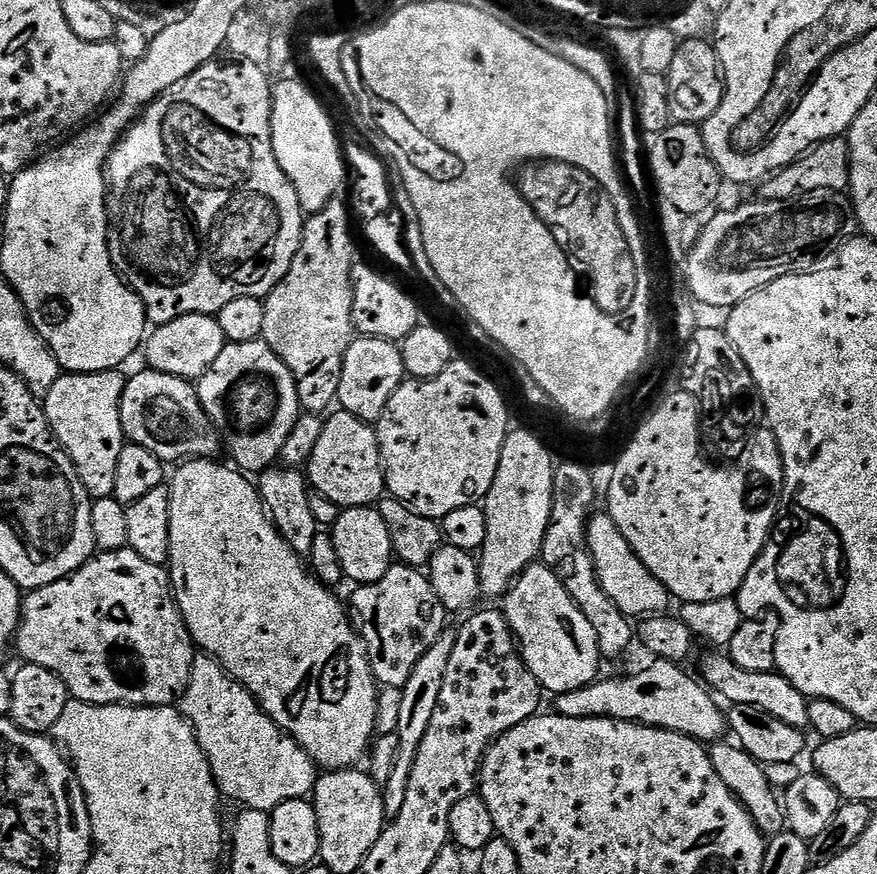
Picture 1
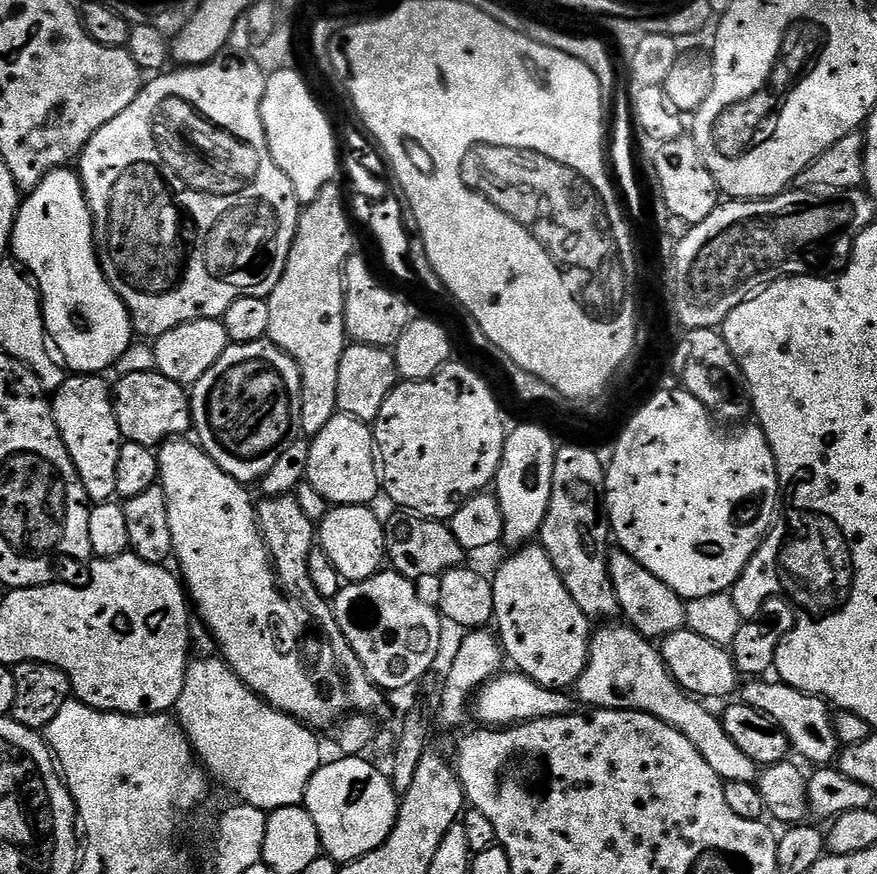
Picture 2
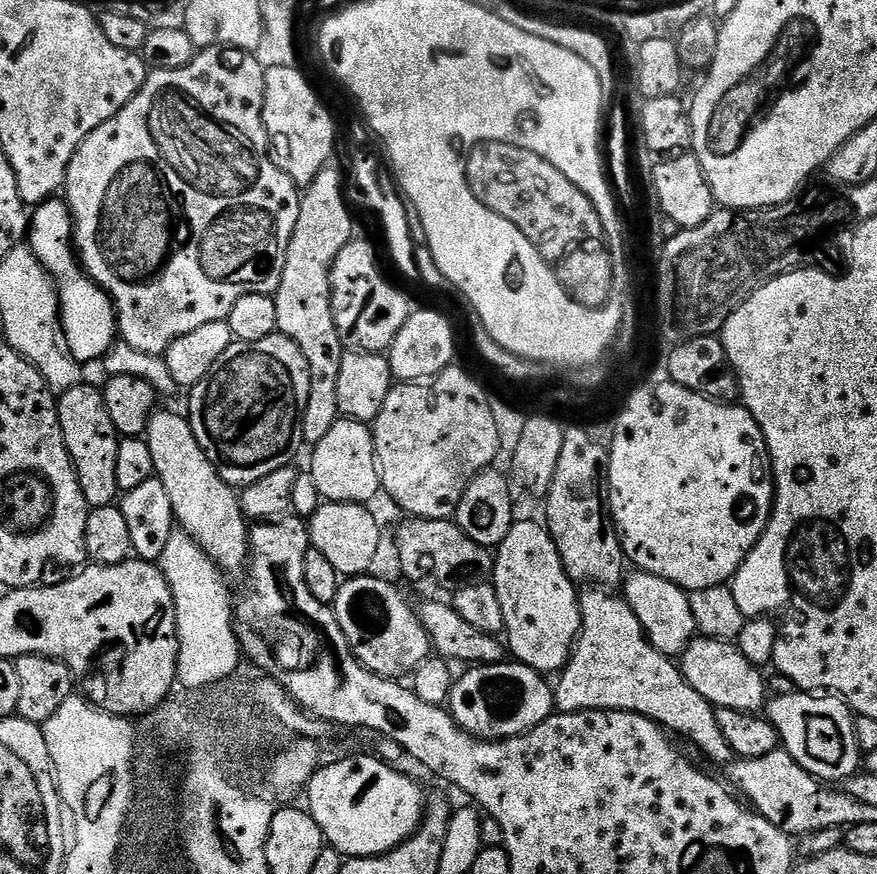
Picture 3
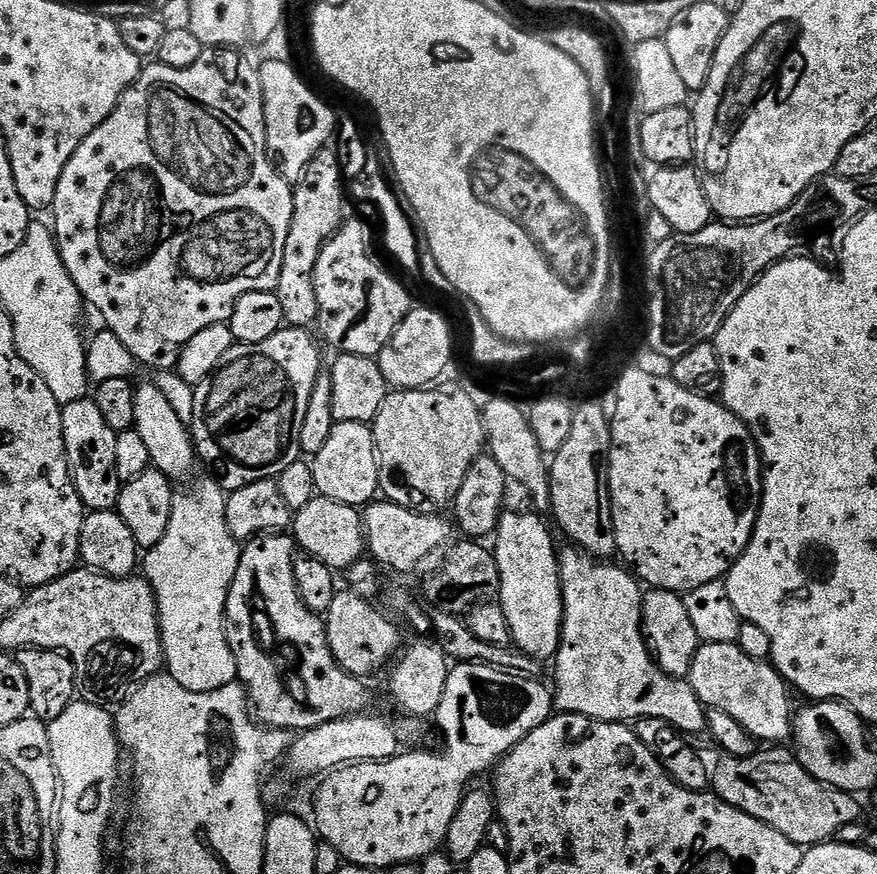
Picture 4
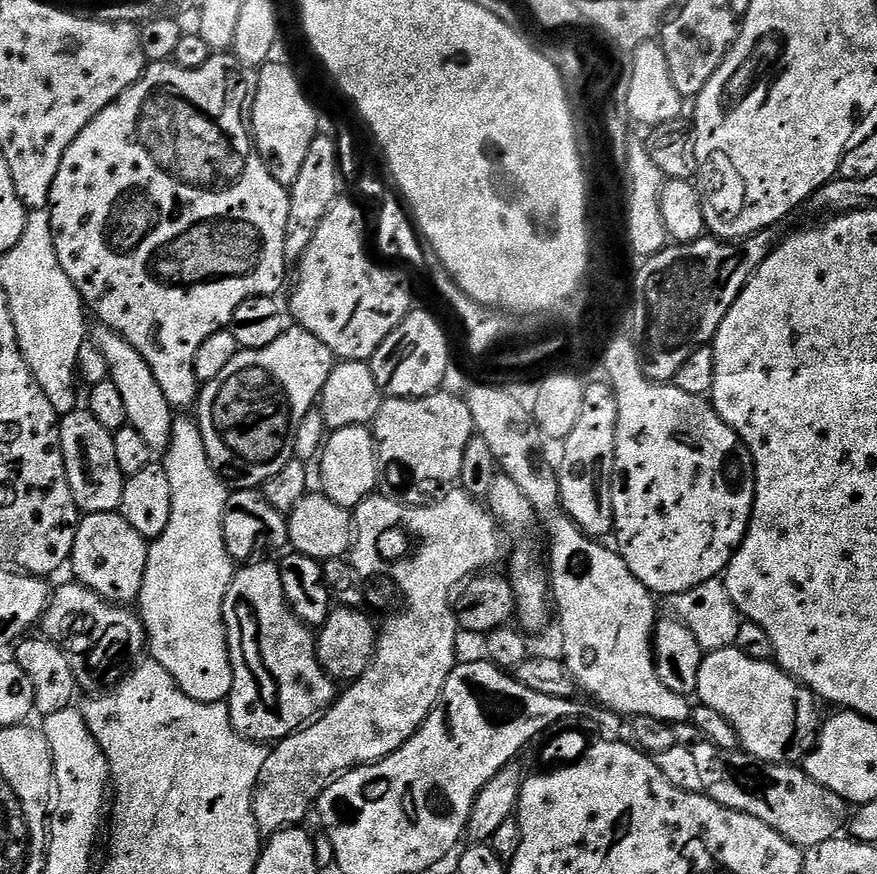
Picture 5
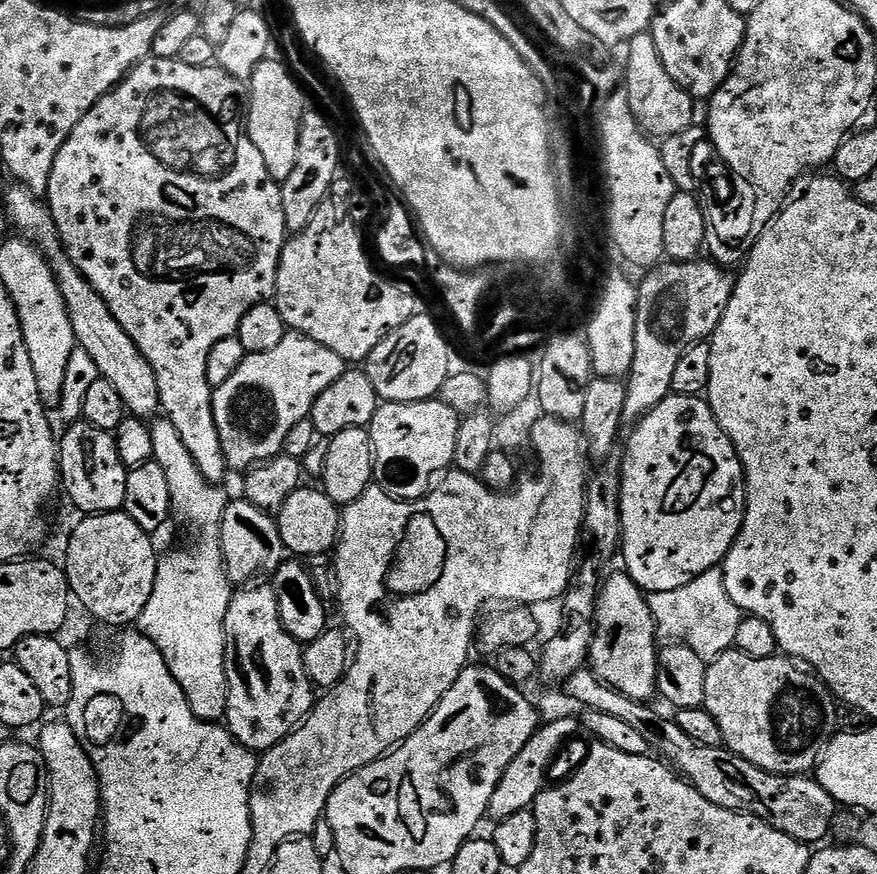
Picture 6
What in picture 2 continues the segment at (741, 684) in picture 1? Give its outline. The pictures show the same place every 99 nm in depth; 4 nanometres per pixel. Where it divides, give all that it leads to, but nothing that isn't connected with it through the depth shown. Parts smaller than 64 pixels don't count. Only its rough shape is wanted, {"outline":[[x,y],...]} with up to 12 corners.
{"outline":[[752,678],[743,703],[786,734],[795,755],[828,766],[842,745],[821,697]]}

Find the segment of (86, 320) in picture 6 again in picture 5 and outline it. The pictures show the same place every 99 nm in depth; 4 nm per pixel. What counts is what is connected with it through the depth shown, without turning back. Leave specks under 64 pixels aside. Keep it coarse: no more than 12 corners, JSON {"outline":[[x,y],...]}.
{"outline":[[114,330],[94,343],[126,406],[154,450],[171,440],[174,410],[146,358]]}

